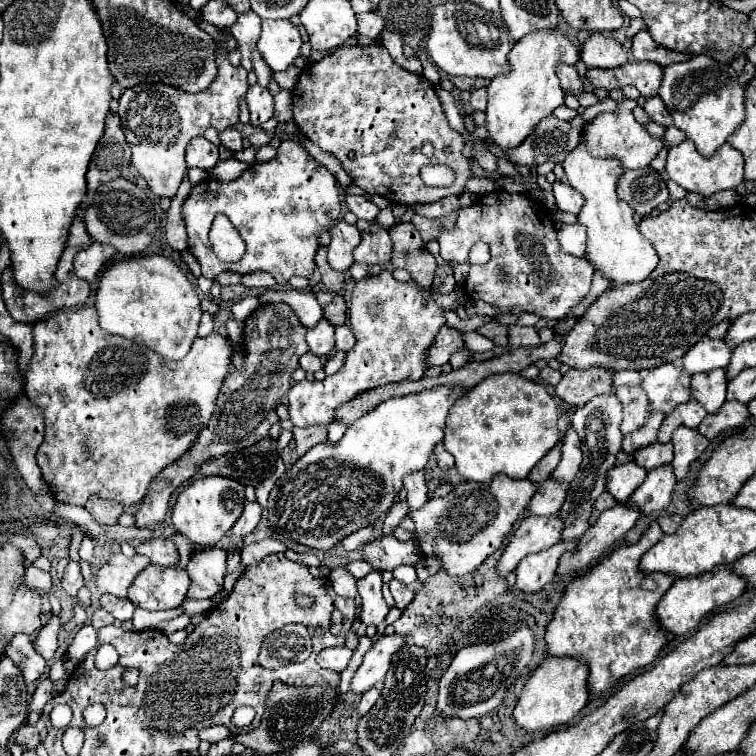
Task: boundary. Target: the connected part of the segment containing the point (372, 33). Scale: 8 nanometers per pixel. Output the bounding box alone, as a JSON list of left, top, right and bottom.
[357,12,383,40]

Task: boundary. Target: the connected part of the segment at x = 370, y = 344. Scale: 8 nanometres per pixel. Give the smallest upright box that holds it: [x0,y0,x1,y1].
[289,270,445,426]

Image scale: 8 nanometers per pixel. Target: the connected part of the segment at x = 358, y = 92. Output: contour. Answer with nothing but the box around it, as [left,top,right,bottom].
[293,44,473,204]

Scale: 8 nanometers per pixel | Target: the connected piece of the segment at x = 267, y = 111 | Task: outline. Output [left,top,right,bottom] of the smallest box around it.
[245,84,273,126]

